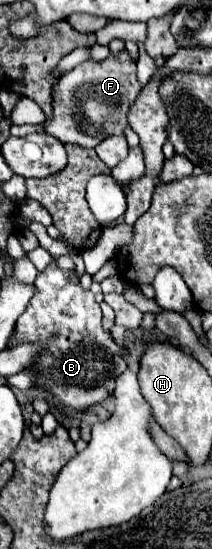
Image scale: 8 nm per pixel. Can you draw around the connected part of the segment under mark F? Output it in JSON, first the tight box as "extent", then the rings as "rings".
{"extent":[43,51,141,147],"rings":[[[127,51],[109,55],[101,63],[87,59],[61,75],[53,89],[53,119],[47,119],[43,127],[61,143],[97,147],[105,137],[125,133],[127,109],[135,101],[137,87],[141,87],[137,81],[137,65]]]}

